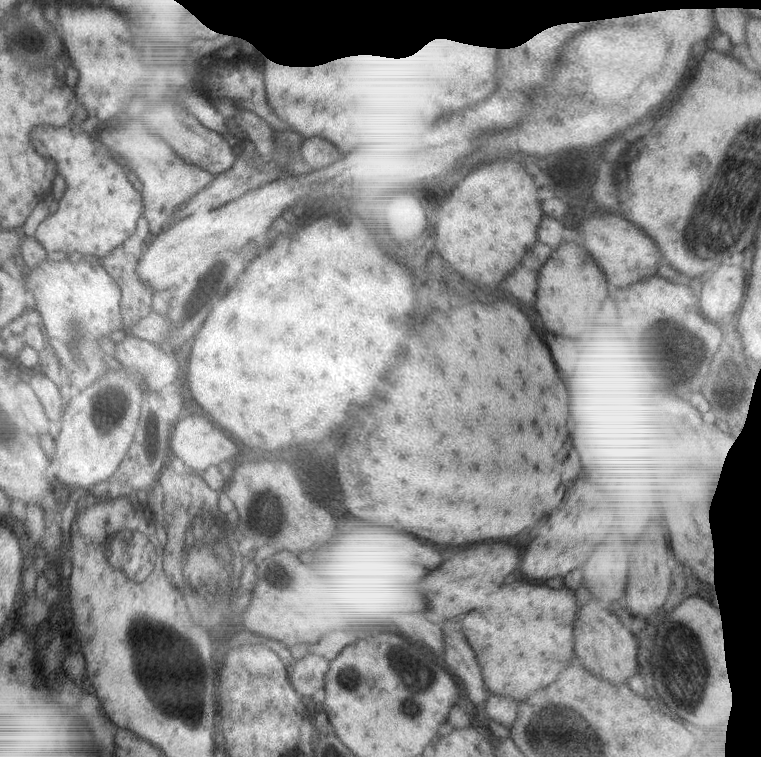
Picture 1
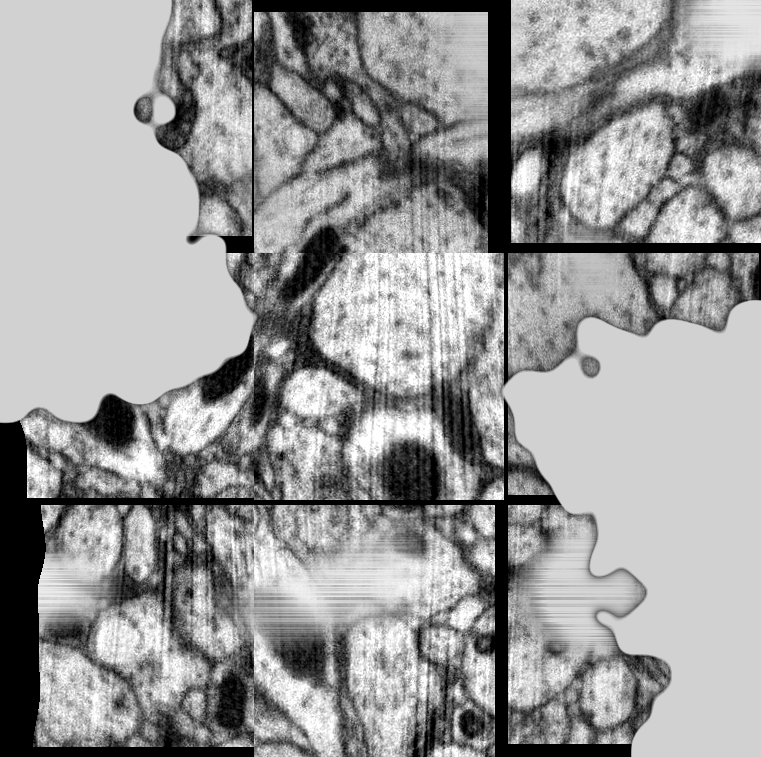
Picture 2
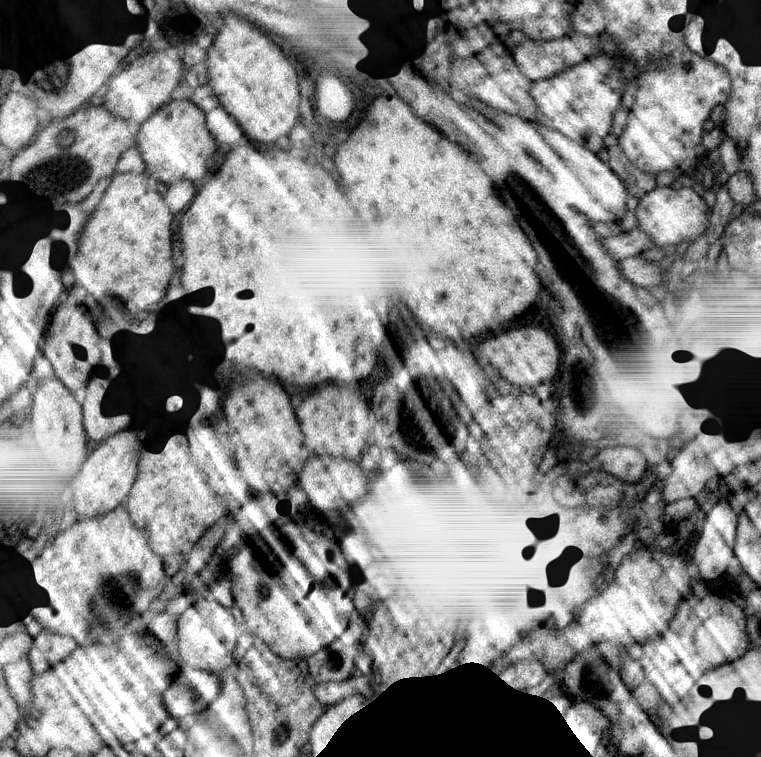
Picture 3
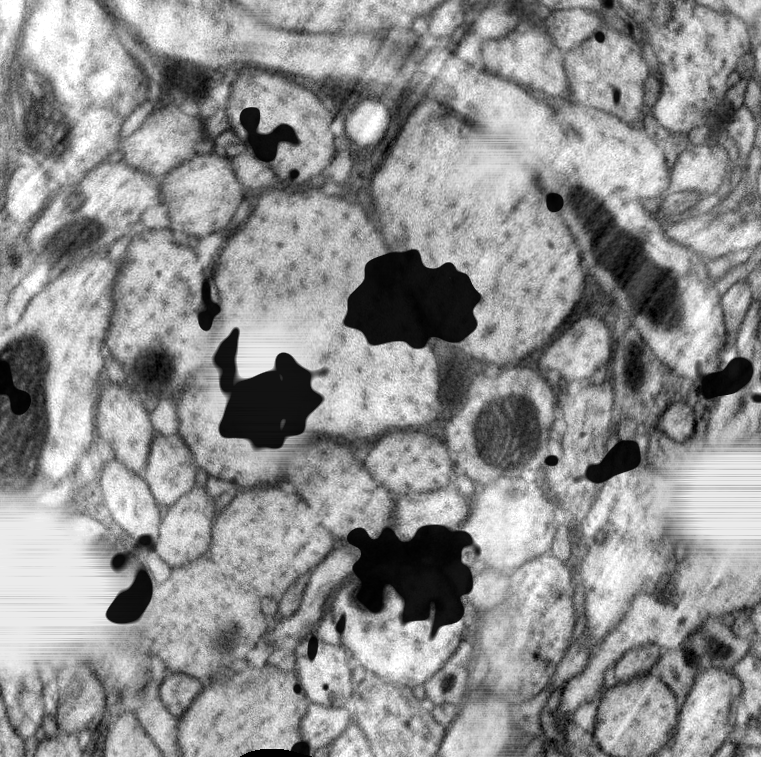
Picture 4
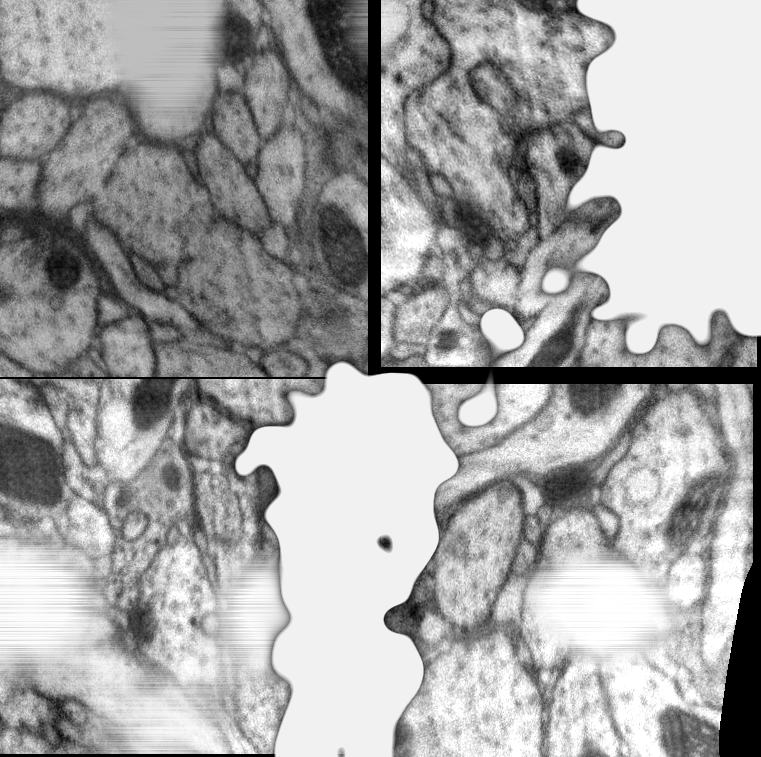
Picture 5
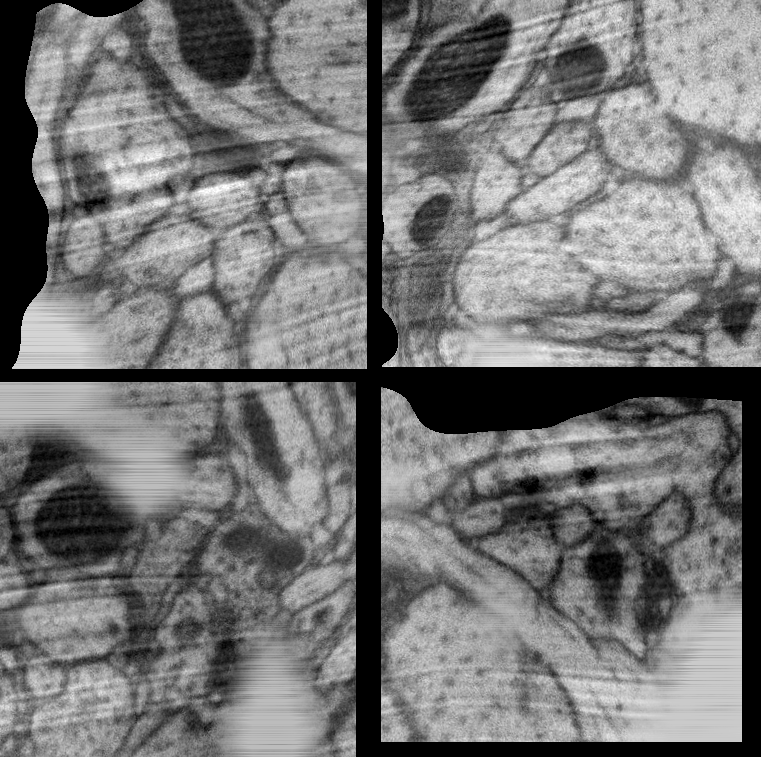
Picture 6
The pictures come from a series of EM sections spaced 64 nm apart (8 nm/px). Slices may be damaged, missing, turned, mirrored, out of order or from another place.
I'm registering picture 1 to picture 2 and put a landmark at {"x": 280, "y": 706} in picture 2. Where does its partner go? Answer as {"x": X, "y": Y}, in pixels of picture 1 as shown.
{"x": 153, "y": 740}

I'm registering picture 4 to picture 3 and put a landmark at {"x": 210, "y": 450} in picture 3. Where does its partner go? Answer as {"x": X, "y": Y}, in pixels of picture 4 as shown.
{"x": 278, "y": 507}

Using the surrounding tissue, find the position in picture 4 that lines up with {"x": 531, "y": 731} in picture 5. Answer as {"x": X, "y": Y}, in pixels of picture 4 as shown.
{"x": 234, "y": 296}

